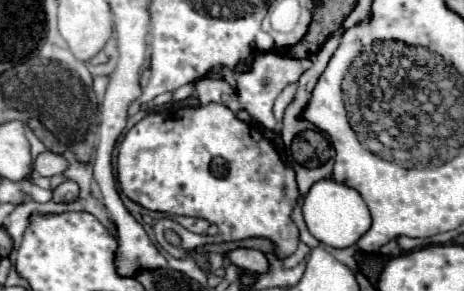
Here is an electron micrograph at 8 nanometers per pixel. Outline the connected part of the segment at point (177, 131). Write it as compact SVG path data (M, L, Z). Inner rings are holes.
M208 104L198 108L170 108L146 114L138 124L134 124L124 136L118 148L116 175L122 192L136 204L164 212L182 214L210 220L218 226L218 234L212 238L198 238L196 234L180 228L176 230L182 238L182 246L160 244L170 256L182 258L190 250L210 242L234 242L244 238L266 238L276 246L276 256L280 260L292 256L300 244L298 228L290 220L292 208L284 200L284 176L286 164L282 162L276 148L260 134L258 128L242 122L232 110L222 104ZM216 158L224 160L224 168L212 168Z

